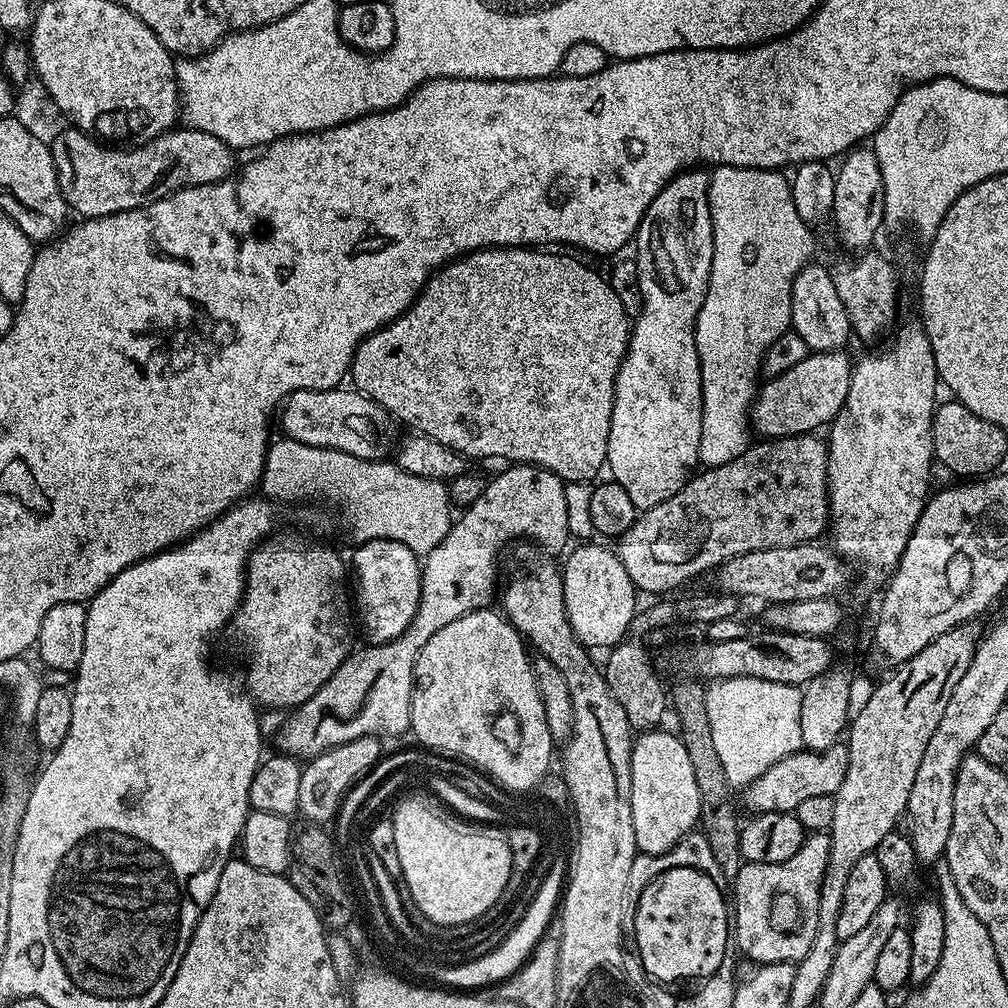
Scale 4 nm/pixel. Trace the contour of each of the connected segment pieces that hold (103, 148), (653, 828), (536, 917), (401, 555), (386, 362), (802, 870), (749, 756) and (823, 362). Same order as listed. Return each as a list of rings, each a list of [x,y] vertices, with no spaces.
[[[68,126],[59,132],[50,147],[64,201],[80,218],[134,210],[170,192],[219,184],[233,175],[234,149],[226,146],[222,138],[214,138],[214,134],[187,126],[173,127],[158,138],[129,148],[109,146],[75,126]]]
[[[649,730],[635,737],[630,762],[630,806],[627,809],[634,818],[634,838],[637,849],[643,855],[657,856],[673,848],[683,836],[697,827],[700,819],[700,799],[698,782],[694,779],[694,766],[690,754],[675,731]]]
[[[556,866],[552,869],[549,876],[542,882],[541,888],[536,896],[529,902],[524,916],[518,923],[511,925],[508,936],[501,939],[495,947],[488,952],[482,953],[480,957],[474,957],[473,960],[464,960],[463,962],[454,962],[449,971],[441,972],[444,980],[450,982],[453,990],[484,990],[487,984],[493,986],[509,980],[515,972],[529,960],[529,956],[536,948],[540,940],[544,939],[548,931],[548,923],[553,923],[554,913],[558,908],[558,901],[562,896],[562,885],[566,880],[566,872],[563,867]]]
[[[386,538],[368,540],[355,549],[352,560],[350,556],[350,568],[354,573],[354,604],[358,609],[358,620],[364,623],[364,632],[373,644],[388,644],[396,640],[410,626],[414,614],[418,610],[420,591],[422,590],[421,557],[417,556],[410,546],[402,546],[402,542],[394,542]]]
[[[509,246],[507,248],[479,248],[477,252],[467,253],[447,264],[440,269],[439,272],[432,273],[427,284],[421,290],[420,295],[416,297],[416,301],[412,303],[398,319],[392,320],[389,324],[365,336],[361,340],[360,345],[356,348],[355,354],[352,355],[352,366],[350,369],[350,380],[354,385],[355,391],[363,392],[365,396],[370,397],[375,404],[380,404],[387,410],[389,416],[395,418],[401,425],[409,424],[409,429],[415,430],[417,433],[434,438],[438,442],[442,442],[442,446],[452,448],[459,452],[465,458],[471,456],[501,456],[502,459],[508,460],[504,462],[515,462],[517,464],[537,464],[539,468],[550,470],[556,476],[565,482],[592,482],[597,479],[600,468],[605,467],[608,459],[608,439],[610,438],[610,418],[612,417],[612,403],[614,402],[614,390],[616,389],[616,371],[620,369],[620,363],[624,361],[624,355],[628,352],[628,338],[630,335],[630,318],[623,309],[619,296],[611,288],[609,281],[599,276],[592,268],[587,268],[580,260],[575,260],[572,256],[559,256],[556,250],[537,250],[532,246]]]
[[[813,832],[805,839],[804,844],[798,850],[798,854],[794,854],[794,858],[786,858],[786,862],[774,862],[773,864],[749,864],[745,863],[741,867],[740,873],[737,874],[734,881],[736,887],[736,906],[734,902],[734,944],[741,948],[750,959],[753,965],[763,966],[766,964],[792,964],[800,960],[806,954],[806,950],[810,950],[810,946],[816,937],[818,930],[818,902],[820,901],[820,883],[826,874],[826,864],[828,862],[828,832]]]
[[[726,678],[707,685],[706,713],[722,770],[734,786],[753,784],[782,758],[801,751],[800,693],[795,684],[766,682],[762,678]]]
[[[837,350],[834,352],[814,352],[809,351],[808,356],[801,358],[797,364],[789,366],[785,372],[780,372],[768,385],[761,387],[757,391],[750,409],[750,424],[756,428],[764,438],[779,438],[782,436],[807,436],[815,433],[816,428],[823,429],[831,425],[842,410],[842,402],[846,402],[846,394],[850,390],[850,378],[854,367],[853,357],[847,356],[847,351]]]

